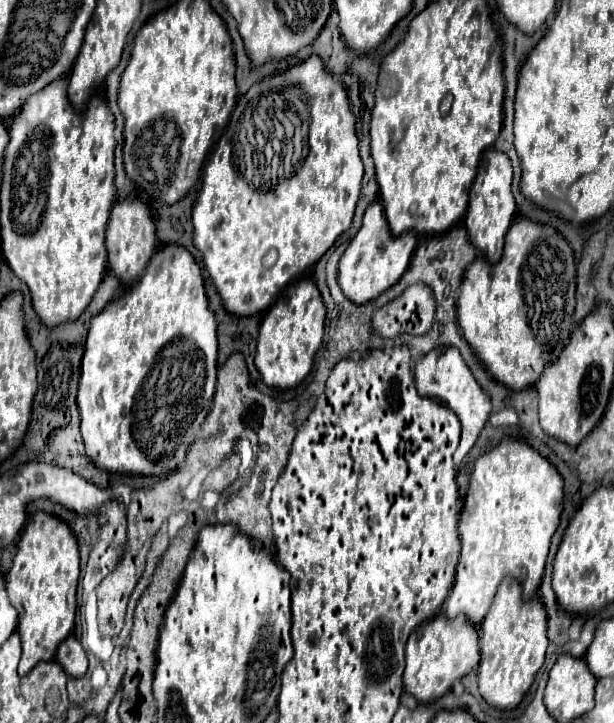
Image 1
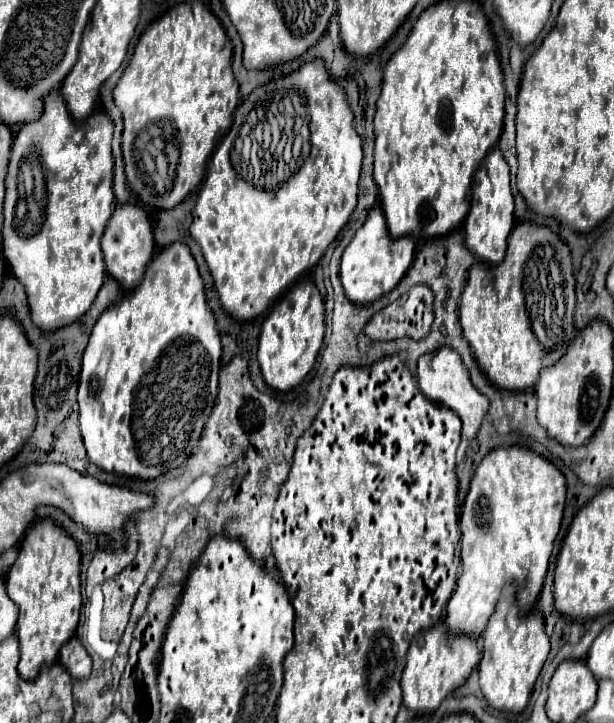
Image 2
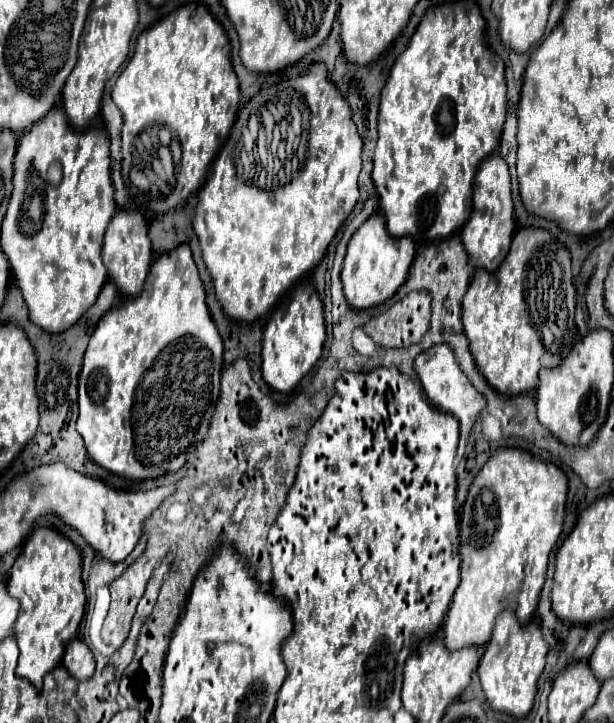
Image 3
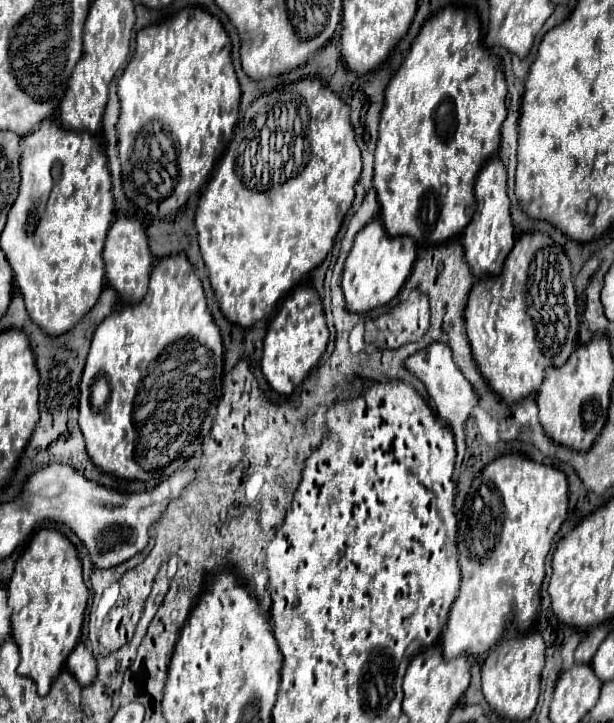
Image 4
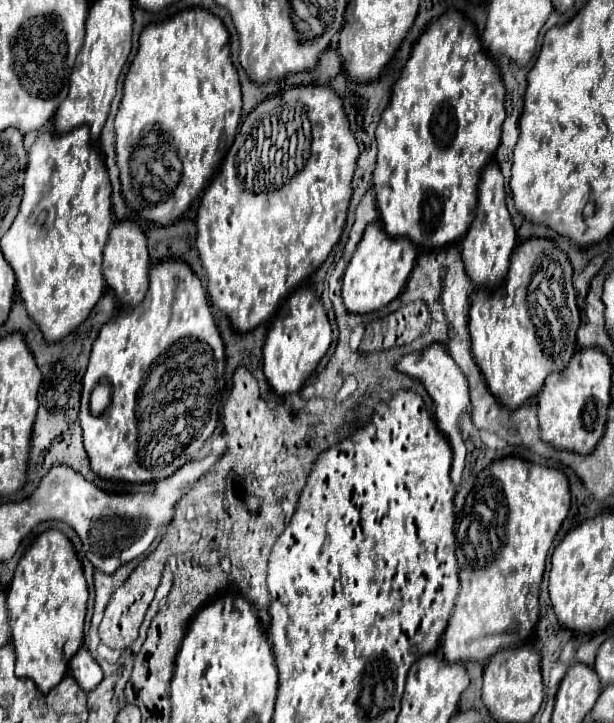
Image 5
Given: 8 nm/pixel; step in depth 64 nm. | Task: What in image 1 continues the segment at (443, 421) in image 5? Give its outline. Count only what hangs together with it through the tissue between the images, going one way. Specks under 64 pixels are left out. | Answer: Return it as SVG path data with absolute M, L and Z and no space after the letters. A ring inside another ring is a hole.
M438 346L432 352L428 352L424 358L420 358L416 362L416 368L414 368L414 378L416 378L416 388L418 388L418 392L422 396L444 402L444 406L454 410L456 416L460 418L460 422L462 422L462 440L460 440L458 450L454 452L454 462L460 464L462 458L466 456L466 452L474 446L480 430L484 428L484 424L486 424L486 420L488 420L488 416L492 412L490 396L484 390L480 390L478 382L470 374L470 368L462 360L460 350L452 348L452 346Z

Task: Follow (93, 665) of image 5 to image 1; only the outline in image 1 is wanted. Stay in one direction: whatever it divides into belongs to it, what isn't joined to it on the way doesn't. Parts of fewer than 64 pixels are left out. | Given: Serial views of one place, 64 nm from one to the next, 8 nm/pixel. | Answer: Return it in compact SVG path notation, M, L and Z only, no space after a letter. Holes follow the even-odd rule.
M70 634L56 652L56 662L64 668L64 672L72 678L82 678L82 674L86 674L88 670L88 658L86 652L82 648L82 644Z

